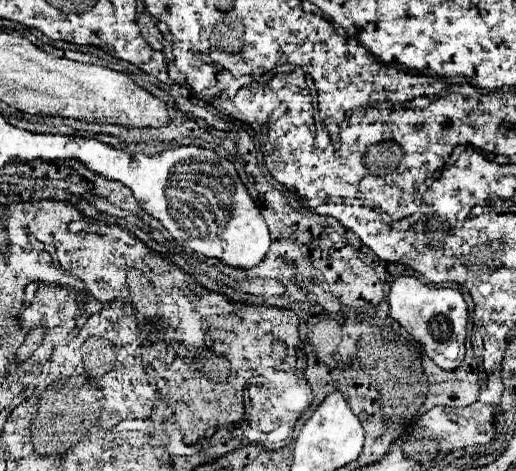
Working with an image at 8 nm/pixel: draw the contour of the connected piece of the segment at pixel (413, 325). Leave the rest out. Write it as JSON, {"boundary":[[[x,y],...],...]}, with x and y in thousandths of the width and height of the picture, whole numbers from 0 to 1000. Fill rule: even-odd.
{"boundary":[[[773,588],[758,605],[754,669],[820,732],[824,754],[855,783],[878,788],[901,762],[905,643],[886,614],[847,614],[816,601],[808,588]]]}

